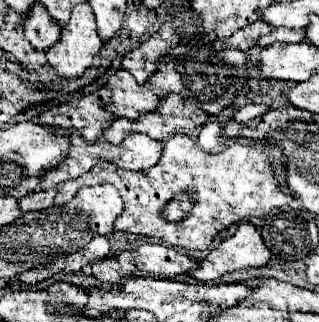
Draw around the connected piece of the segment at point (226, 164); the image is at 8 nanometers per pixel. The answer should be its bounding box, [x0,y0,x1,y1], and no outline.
[55,133,293,251]

